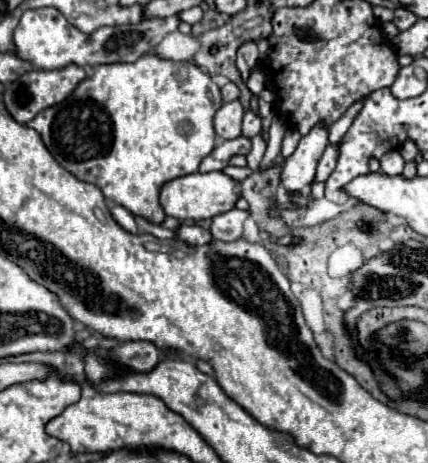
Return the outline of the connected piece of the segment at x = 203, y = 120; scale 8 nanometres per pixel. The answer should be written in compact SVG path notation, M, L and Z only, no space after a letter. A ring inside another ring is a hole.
M146 54L132 64L120 62L94 66L92 76L84 78L64 102L42 110L28 122L28 126L42 136L56 162L78 180L96 184L108 200L114 200L132 214L160 224L164 220L164 212L158 202L162 184L178 176L198 172L202 158L214 148L216 134L212 118L220 106L220 88L194 62L174 62L158 58L156 54Z

